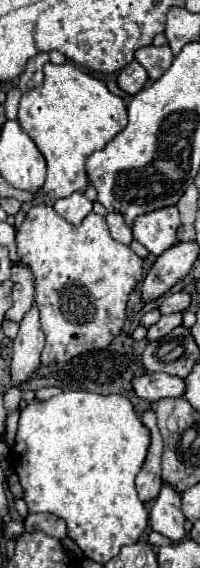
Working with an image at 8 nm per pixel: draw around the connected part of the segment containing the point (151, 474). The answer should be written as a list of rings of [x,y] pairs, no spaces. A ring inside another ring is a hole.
[[[146,410],[142,414],[142,422],[150,428],[152,432],[152,444],[146,456],[146,462],[136,476],[136,490],[142,502],[150,502],[158,496],[160,486],[162,486],[162,476],[160,476],[160,456],[162,456],[162,436],[156,426],[156,414],[152,410]]]

